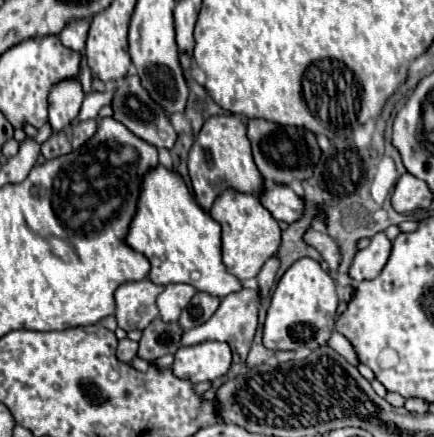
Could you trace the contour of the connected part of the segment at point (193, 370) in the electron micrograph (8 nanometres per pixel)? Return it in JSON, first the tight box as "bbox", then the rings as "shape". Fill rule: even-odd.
{"bbox":[171,342,231,382],"shape":[[[201,342],[175,352],[171,366],[177,378],[197,382],[213,382],[227,374],[231,366],[231,350],[225,342]]]}

